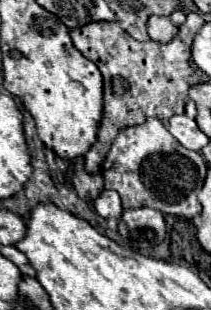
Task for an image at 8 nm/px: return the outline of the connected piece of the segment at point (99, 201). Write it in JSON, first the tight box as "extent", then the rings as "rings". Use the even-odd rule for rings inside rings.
{"extent":[94,190,122,218],"rings":[[[104,190],[96,200],[94,200],[94,208],[102,218],[120,218],[122,216],[122,202],[118,192],[114,190]]]}

